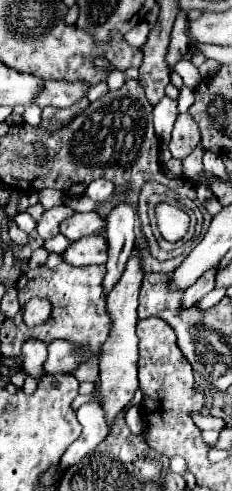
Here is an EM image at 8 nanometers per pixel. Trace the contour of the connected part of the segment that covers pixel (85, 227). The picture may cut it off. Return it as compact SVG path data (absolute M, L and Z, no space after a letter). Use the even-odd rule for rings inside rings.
M75 213L71 215L69 219L65 219L59 229L61 233L69 239L69 241L77 241L81 237L87 237L87 235L93 235L93 233L99 233L101 229L105 227L105 221L95 213Z

